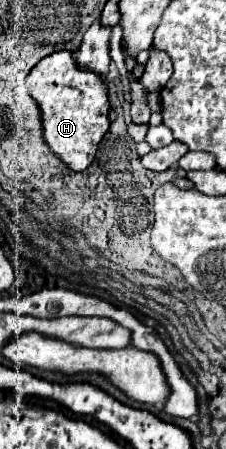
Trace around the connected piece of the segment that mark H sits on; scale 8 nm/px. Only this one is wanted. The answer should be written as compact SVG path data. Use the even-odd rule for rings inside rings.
M55 51L41 59L25 79L43 113L43 133L51 151L73 171L91 165L97 145L109 129L109 89L99 73L81 69L71 51Z

